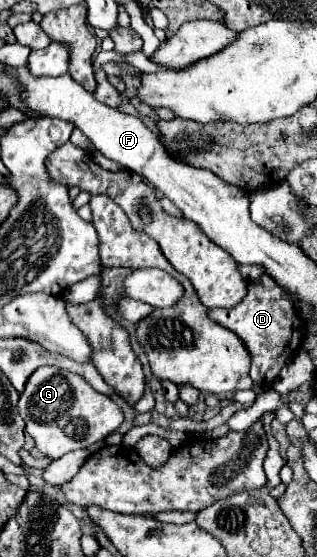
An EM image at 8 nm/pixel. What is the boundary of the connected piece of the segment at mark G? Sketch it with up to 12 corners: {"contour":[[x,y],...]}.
{"contour":[[54,365],[28,377],[18,411],[52,459],[124,421],[108,395]]}

